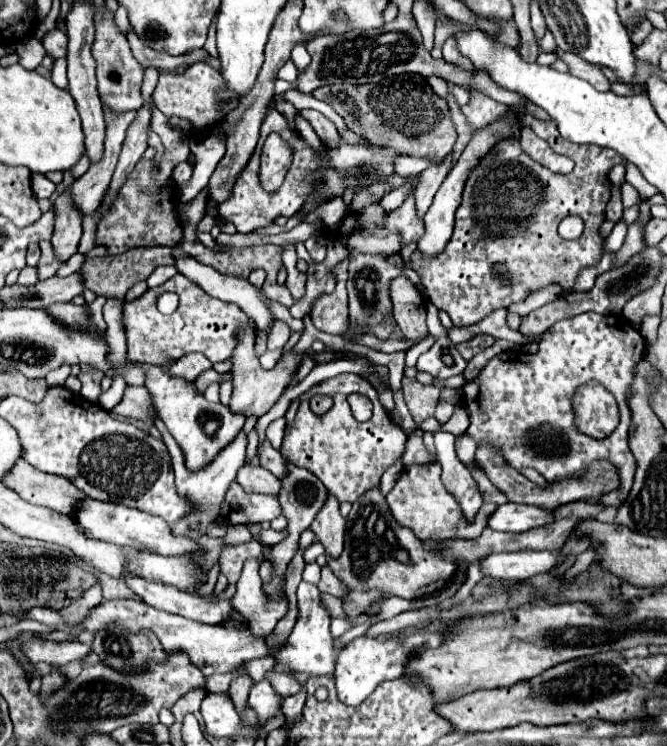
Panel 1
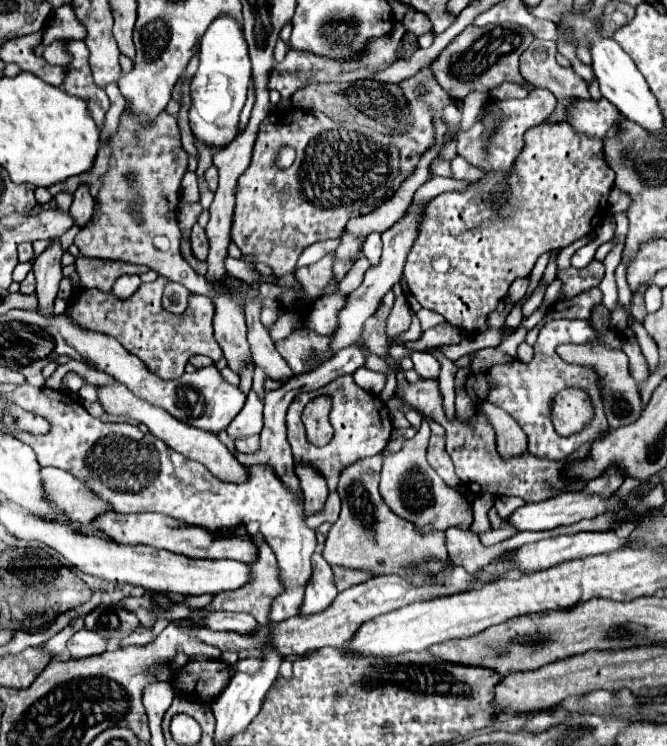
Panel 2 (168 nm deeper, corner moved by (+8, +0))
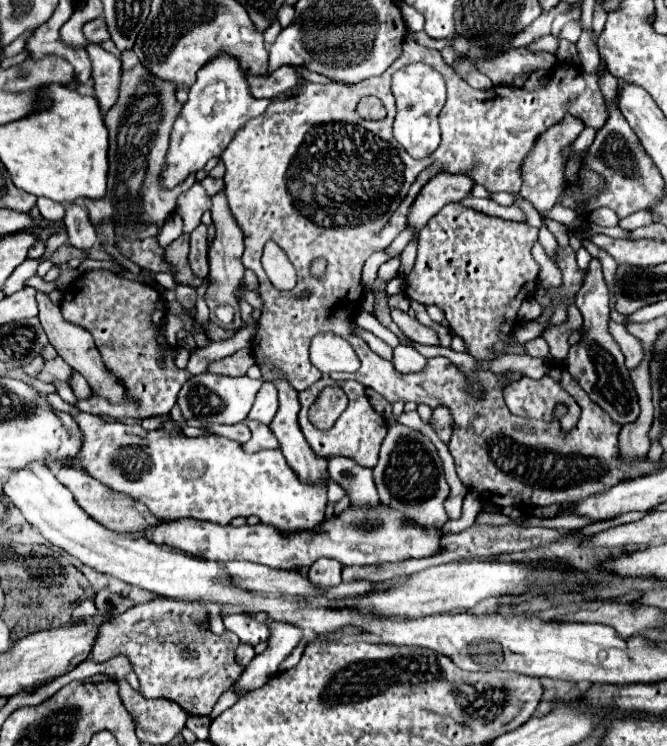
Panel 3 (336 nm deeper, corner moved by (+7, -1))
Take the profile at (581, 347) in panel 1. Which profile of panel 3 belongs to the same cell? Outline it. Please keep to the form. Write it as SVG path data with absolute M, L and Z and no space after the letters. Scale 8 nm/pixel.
M524 376L518 382L512 382L506 392L504 392L506 406L514 416L524 416L524 418L534 418L534 420L544 420L550 422L554 420L554 408L558 404L566 406L568 412L560 418L560 426L564 432L568 432L580 418L580 406L568 392L562 390L560 382L544 376L540 380L532 380Z

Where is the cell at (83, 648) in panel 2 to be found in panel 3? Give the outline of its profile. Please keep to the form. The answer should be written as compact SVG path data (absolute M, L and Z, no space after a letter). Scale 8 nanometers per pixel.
M154 598L102 624L90 658L94 662L106 662L124 654L134 666L144 698L166 698L180 704L188 714L208 716L222 692L244 672L244 666L234 660L234 650L238 646L236 634L226 630L216 636L208 626L202 626L202 620L208 620L208 610L204 606Z

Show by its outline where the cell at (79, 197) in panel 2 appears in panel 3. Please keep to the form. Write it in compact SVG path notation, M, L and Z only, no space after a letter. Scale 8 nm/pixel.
M72 204L66 210L64 216L64 226L68 232L68 242L78 248L78 250L88 250L96 244L96 230L86 214L84 208L80 208L78 204Z

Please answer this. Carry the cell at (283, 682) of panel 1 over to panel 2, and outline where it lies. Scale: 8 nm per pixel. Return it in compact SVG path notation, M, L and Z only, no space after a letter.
M247 657L247 659L239 661L239 671L243 671L243 673L255 675L259 669L261 669L261 659L255 659L255 657Z

